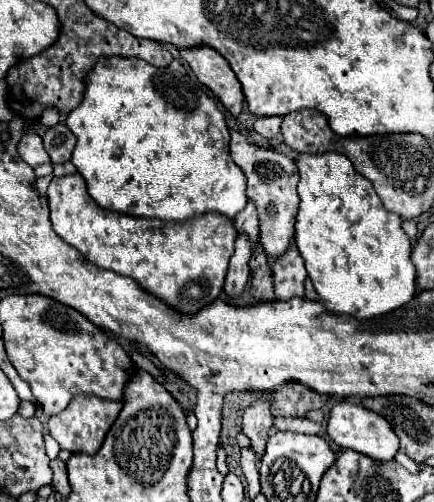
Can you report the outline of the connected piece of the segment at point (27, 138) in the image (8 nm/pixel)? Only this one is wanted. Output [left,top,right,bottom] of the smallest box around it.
[18,133,52,167]

